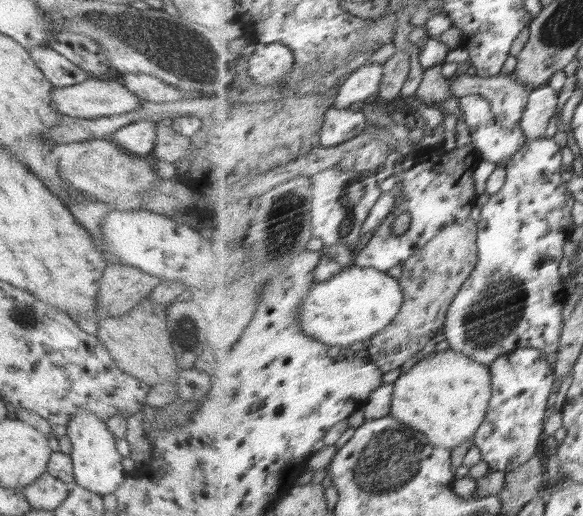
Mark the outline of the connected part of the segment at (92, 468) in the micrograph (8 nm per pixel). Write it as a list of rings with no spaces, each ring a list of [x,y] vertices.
[[[79,409],[67,423],[66,435],[73,447],[68,455],[72,460],[74,483],[102,497],[114,493],[129,476],[121,465],[122,456],[117,452],[116,440],[109,429],[103,419],[85,409]]]

